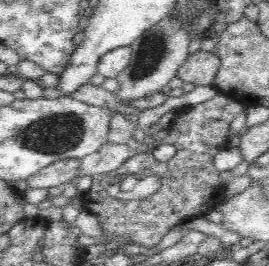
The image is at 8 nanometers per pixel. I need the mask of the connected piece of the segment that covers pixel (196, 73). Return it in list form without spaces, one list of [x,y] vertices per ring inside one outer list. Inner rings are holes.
[[[198,51],[178,69],[177,76],[184,83],[191,82],[196,86],[213,86],[218,74],[221,60],[214,52]]]

